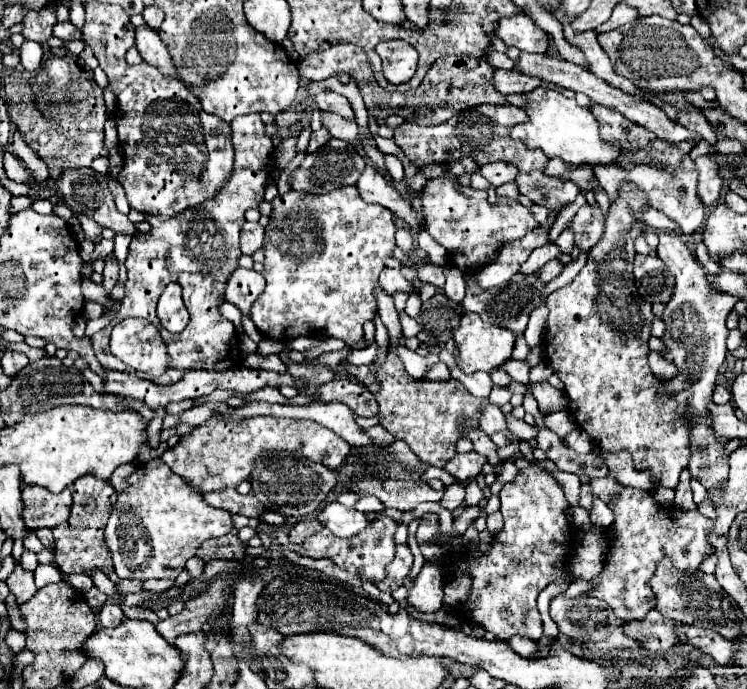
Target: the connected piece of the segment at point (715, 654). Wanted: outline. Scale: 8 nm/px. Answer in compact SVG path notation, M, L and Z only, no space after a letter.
M679 625L677 627L677 639L681 643L689 643L691 647L699 649L701 653L711 655L719 665L727 665L729 657L731 657L731 641L717 635L711 629L703 629L703 627L687 627L687 625Z

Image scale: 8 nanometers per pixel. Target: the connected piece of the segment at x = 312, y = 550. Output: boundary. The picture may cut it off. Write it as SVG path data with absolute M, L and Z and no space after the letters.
M381 517L381 519L373 521L369 527L359 531L351 539L339 539L339 537L331 535L331 531L327 531L323 527L317 535L305 539L305 543L303 543L305 545L305 555L313 557L313 559L327 557L333 563L337 563L339 567L347 569L349 573L359 575L363 581L367 579L367 581L373 581L377 585L385 577L385 565L391 563L393 557L395 557L395 543L393 543L395 529L397 529L397 523L393 519L389 519L389 517Z

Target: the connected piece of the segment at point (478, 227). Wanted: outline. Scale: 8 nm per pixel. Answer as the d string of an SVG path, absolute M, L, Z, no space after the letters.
M453 173L429 179L421 195L421 205L429 235L447 249L449 263L463 273L483 267L495 255L499 245L505 245L511 239L521 239L527 231L537 227L529 208L523 207L517 199L499 199L495 205L491 205L487 201L465 197L457 185L459 181L453 177Z

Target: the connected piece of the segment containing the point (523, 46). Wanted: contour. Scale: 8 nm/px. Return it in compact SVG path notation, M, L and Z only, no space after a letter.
M515 15L501 19L497 37L503 39L507 45L513 45L525 53L545 53L549 45L547 33L529 15Z

